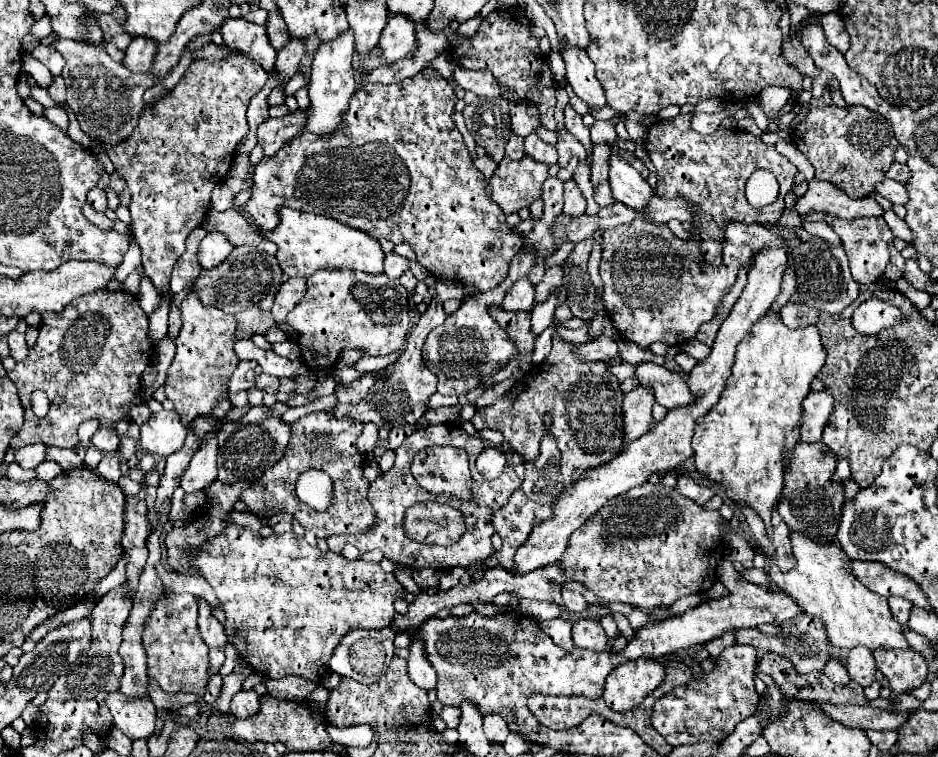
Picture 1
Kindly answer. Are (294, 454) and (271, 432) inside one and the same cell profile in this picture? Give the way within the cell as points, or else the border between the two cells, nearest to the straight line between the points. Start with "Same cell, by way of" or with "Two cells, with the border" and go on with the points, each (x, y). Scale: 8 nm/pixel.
Two cells, with the border (250, 482), (258, 481), (268, 468), (272, 468), (278, 460), (282, 459), (284, 450), (287, 448), (291, 438), (290, 425)

